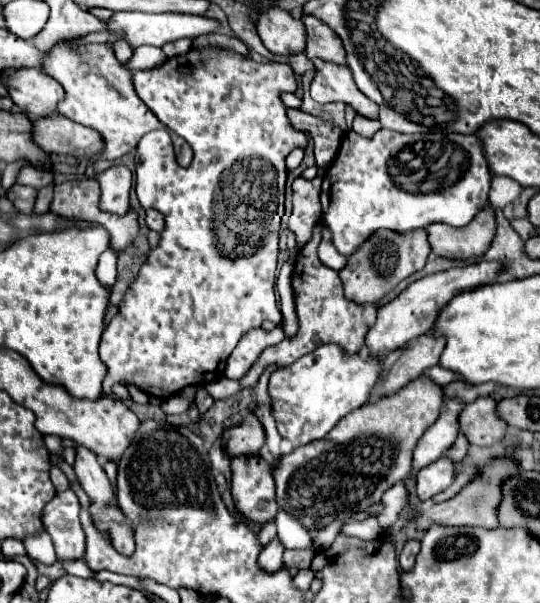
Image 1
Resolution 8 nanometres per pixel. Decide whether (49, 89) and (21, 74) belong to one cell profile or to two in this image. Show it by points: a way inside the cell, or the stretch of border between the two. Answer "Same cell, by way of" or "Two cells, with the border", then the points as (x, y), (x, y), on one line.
Same cell, by way of (35, 77)

